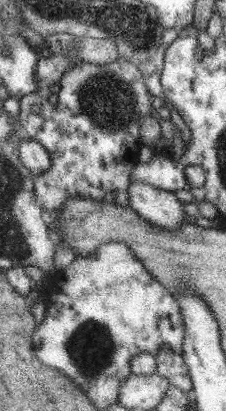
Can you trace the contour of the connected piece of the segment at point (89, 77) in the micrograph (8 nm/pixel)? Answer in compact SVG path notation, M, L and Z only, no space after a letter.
M123 57L103 65L77 61L73 68L60 77L59 85L58 102L55 106L41 98L41 94L33 92L18 100L18 122L23 137L37 141L47 151L51 161L49 170L32 180L35 200L43 210L43 219L47 226L54 226L63 201L73 197L129 207L129 171L138 163L137 151L141 146L140 121L146 114L155 114L141 73Z

